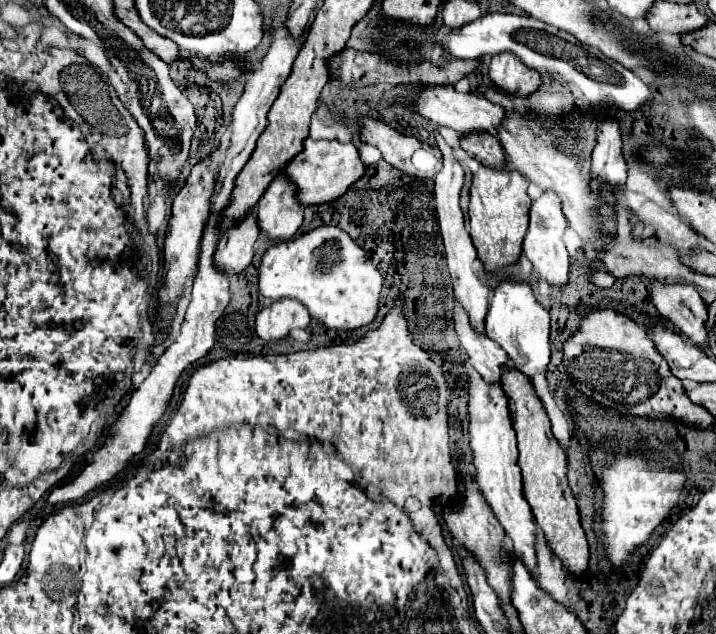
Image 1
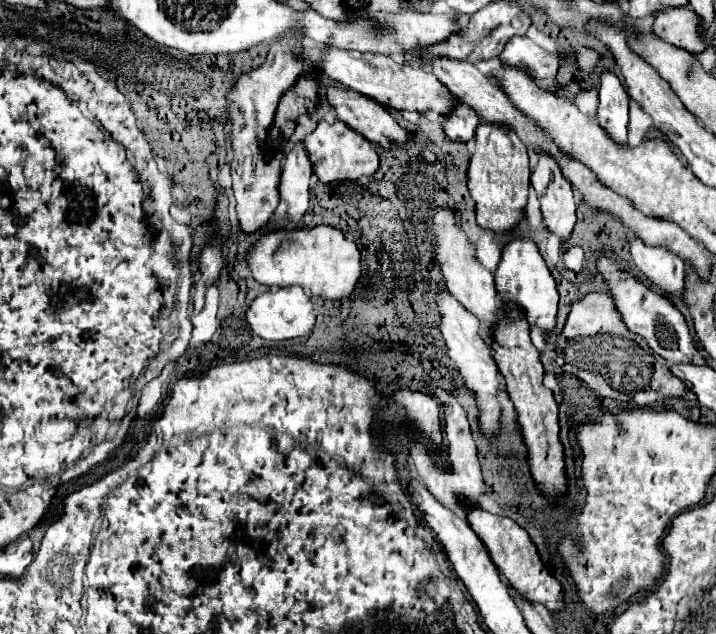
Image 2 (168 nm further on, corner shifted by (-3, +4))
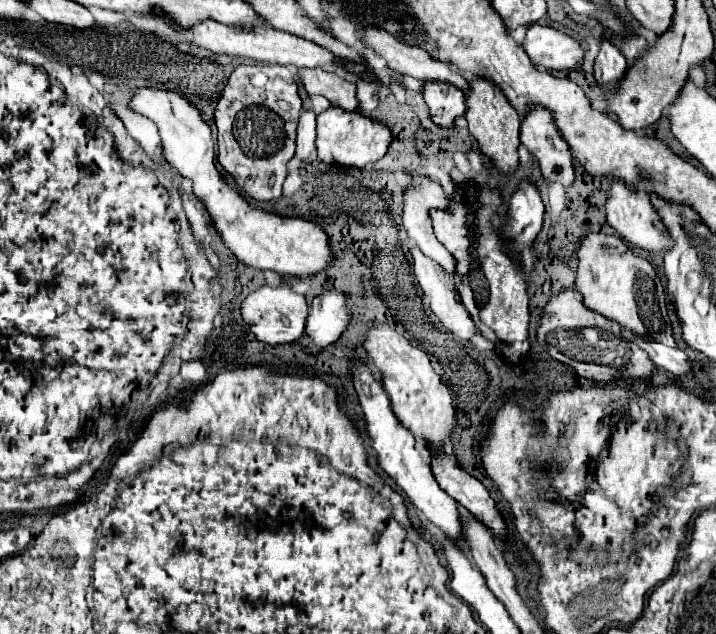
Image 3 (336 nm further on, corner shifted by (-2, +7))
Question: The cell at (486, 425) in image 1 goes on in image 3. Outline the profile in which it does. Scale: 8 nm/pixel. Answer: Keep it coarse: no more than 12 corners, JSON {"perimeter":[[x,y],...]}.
{"perimeter":[[417,246],[409,248],[415,278],[431,312],[459,338],[475,324],[455,280]]}

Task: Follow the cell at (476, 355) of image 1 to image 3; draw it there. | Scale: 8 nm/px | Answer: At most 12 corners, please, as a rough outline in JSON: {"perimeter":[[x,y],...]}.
{"perimeter":[[411,176],[403,228],[425,256],[455,272],[455,260],[431,228],[429,208],[447,208],[443,188]]}

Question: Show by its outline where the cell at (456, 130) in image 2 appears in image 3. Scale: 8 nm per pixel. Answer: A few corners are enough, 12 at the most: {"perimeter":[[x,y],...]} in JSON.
{"perimeter":[[427,80],[423,98],[437,126],[465,114],[465,94],[453,84]]}

